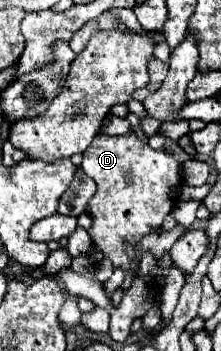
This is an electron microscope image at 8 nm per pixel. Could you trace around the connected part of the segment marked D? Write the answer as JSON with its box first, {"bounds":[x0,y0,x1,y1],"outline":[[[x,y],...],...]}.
{"bounds":[81,132,181,270],"outline":[[[135,132],[119,136],[99,133],[89,144],[87,152],[83,152],[81,168],[97,184],[97,192],[87,206],[87,212],[93,218],[89,234],[95,246],[111,258],[113,266],[137,270],[141,254],[135,252],[137,256],[131,260],[123,250],[123,242],[127,240],[135,248],[145,234],[161,228],[165,216],[173,210],[173,204],[181,194],[179,166],[181,164],[173,152],[165,148],[153,150]]]}

